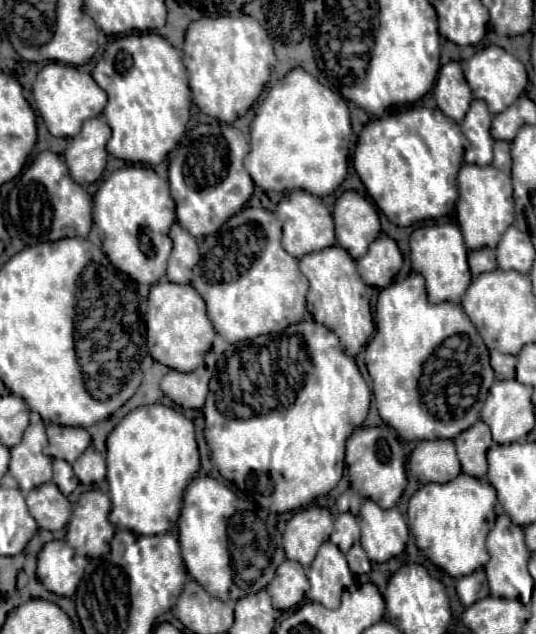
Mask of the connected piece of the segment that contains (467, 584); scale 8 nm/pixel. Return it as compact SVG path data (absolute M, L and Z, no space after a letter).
M476 570L468 576L462 576L456 584L456 592L458 592L462 606L472 606L474 602L478 602L478 598L486 598L488 596L488 580L486 580L484 570Z

